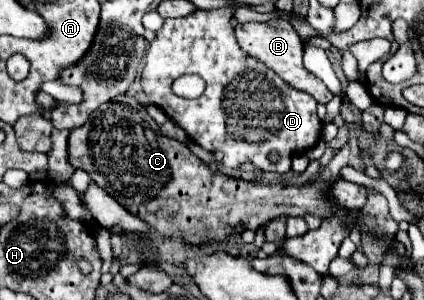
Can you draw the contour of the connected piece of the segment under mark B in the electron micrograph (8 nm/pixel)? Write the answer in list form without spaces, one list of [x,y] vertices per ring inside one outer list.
[[[271,19],[267,23],[257,23],[257,21],[243,23],[243,25],[235,27],[235,37],[237,37],[239,47],[247,55],[251,55],[251,57],[259,59],[261,63],[265,63],[271,71],[275,71],[285,83],[289,83],[297,91],[305,91],[305,93],[313,95],[315,101],[323,103],[323,105],[333,99],[333,93],[323,85],[323,81],[317,79],[313,73],[309,73],[303,67],[303,41],[297,35],[297,31],[291,27],[289,21],[285,21],[285,19]]]

